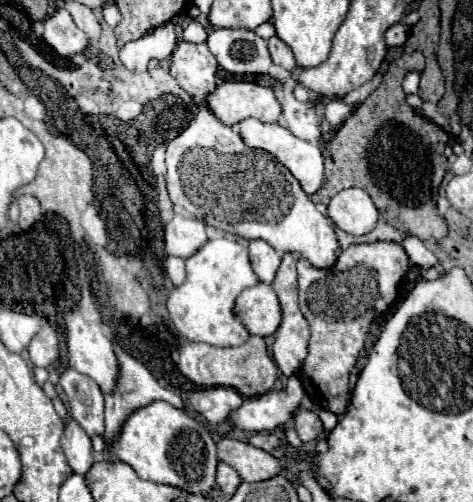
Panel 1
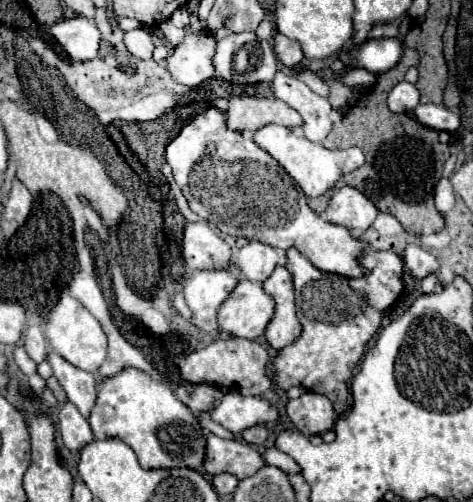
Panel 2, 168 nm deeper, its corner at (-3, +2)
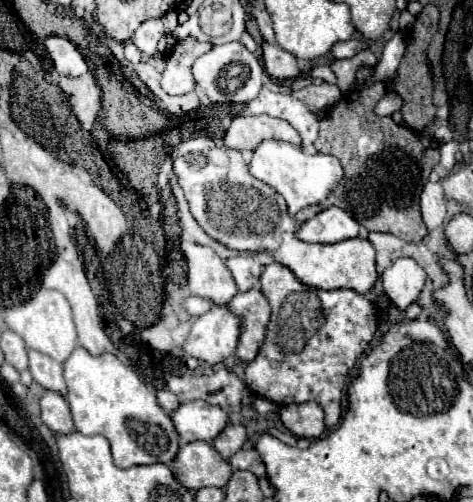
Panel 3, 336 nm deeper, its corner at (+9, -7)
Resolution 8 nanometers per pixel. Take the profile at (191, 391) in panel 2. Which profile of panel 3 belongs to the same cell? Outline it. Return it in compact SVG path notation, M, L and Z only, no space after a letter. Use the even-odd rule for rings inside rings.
M164 389L164 391L158 391L158 403L160 403L160 407L164 407L164 411L166 413L174 413L178 407L180 407L180 399L172 393L172 391L168 391L168 389Z

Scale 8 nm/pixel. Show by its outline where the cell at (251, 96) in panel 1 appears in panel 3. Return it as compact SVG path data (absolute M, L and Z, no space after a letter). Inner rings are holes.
M238 115L232 119L232 125L228 127L224 135L224 145L230 149L256 149L256 145L264 139L280 139L288 141L292 145L300 145L298 131L284 119L276 119L270 115L256 115L256 117L244 117Z

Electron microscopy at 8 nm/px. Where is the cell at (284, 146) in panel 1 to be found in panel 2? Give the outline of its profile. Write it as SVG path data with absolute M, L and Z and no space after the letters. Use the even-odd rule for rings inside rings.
M268 124L254 132L254 142L266 150L302 188L302 192L310 198L322 196L326 190L334 188L334 184L340 180L340 176L360 168L364 164L364 152L360 148L346 148L346 150L328 150L320 144L310 142L308 138L296 134L290 128Z

